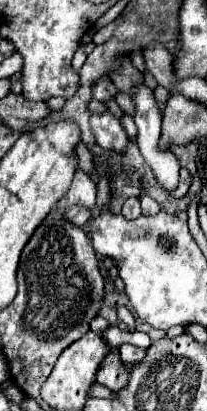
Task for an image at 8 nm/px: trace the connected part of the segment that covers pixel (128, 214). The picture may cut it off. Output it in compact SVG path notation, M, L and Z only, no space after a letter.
M127 198L123 204L123 216L125 218L137 218L141 216L141 208L139 208L139 198Z

